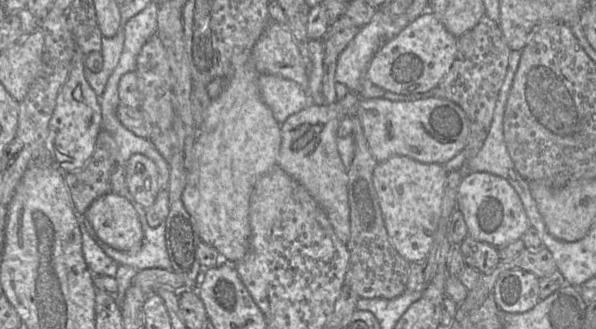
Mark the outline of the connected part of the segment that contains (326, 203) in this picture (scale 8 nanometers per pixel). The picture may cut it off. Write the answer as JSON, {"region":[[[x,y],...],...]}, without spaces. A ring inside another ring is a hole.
{"region":[[[348,92],[333,104],[312,104],[291,115],[281,124],[278,165],[300,183],[326,213],[335,234],[346,245],[350,237],[348,173],[337,147],[337,131],[344,117],[352,117],[360,96]]]}

